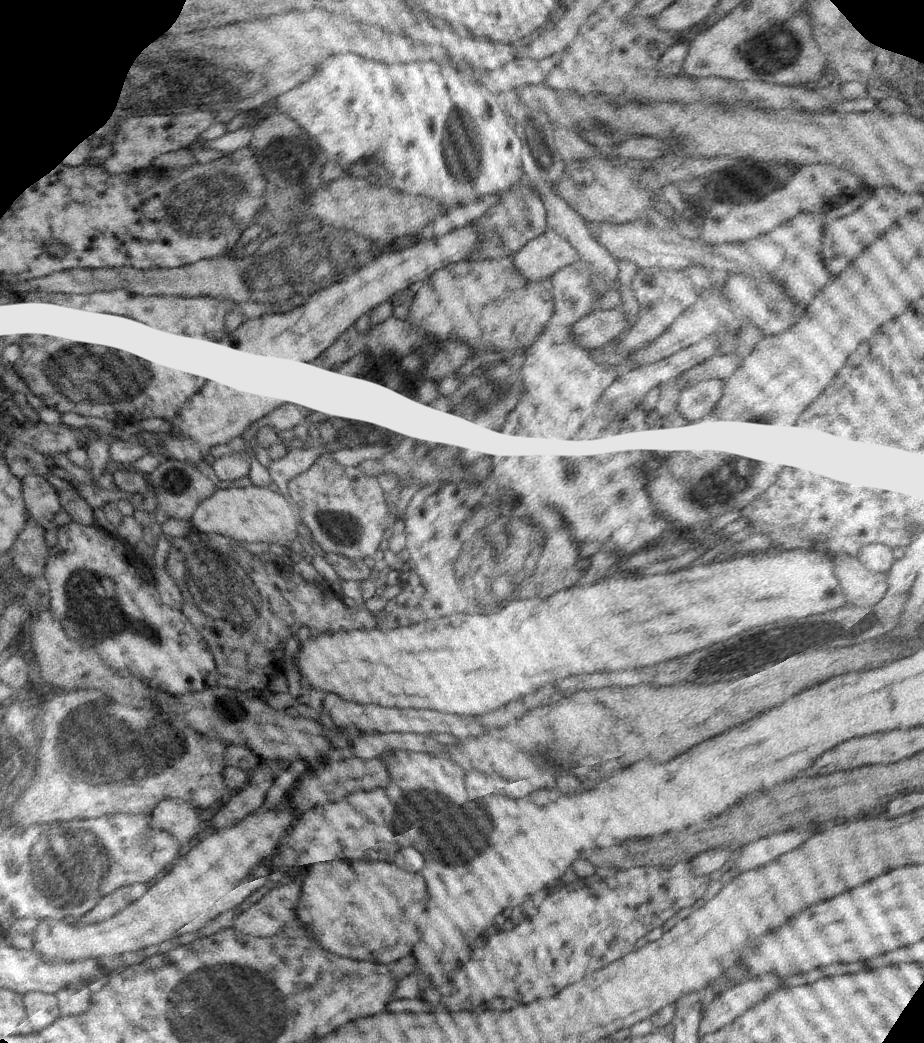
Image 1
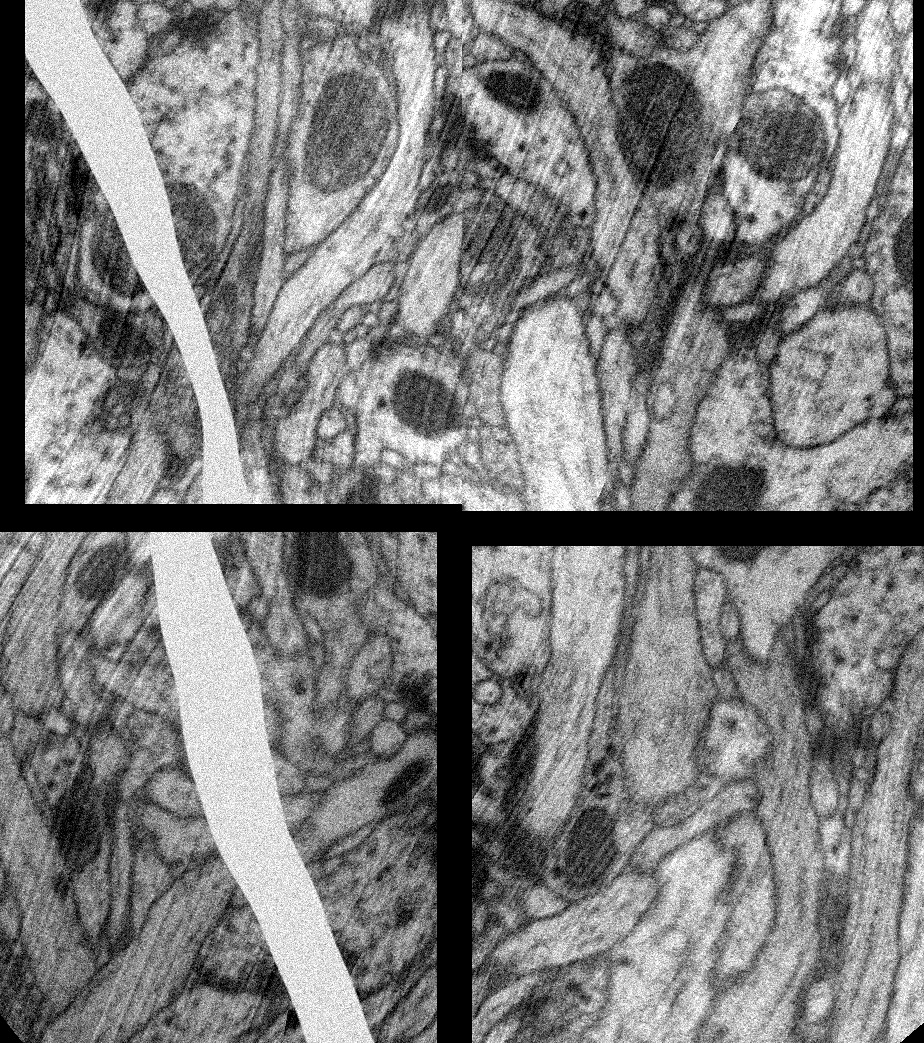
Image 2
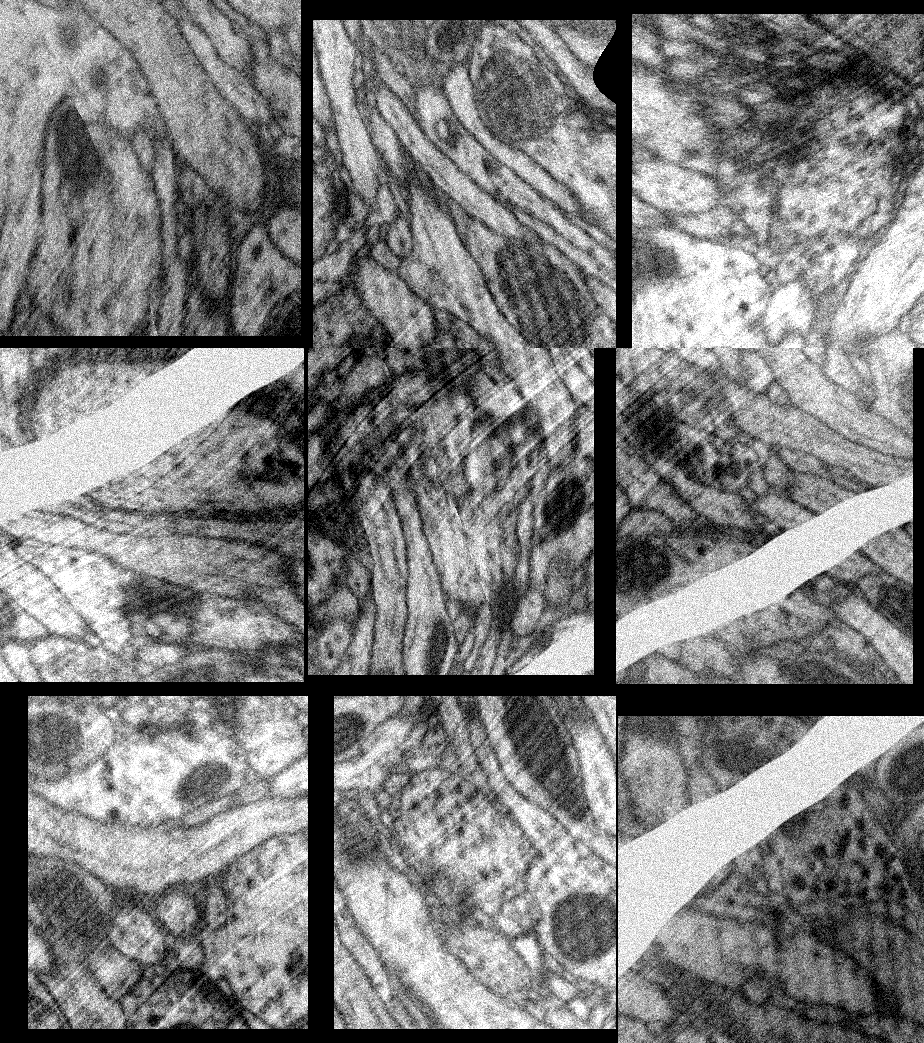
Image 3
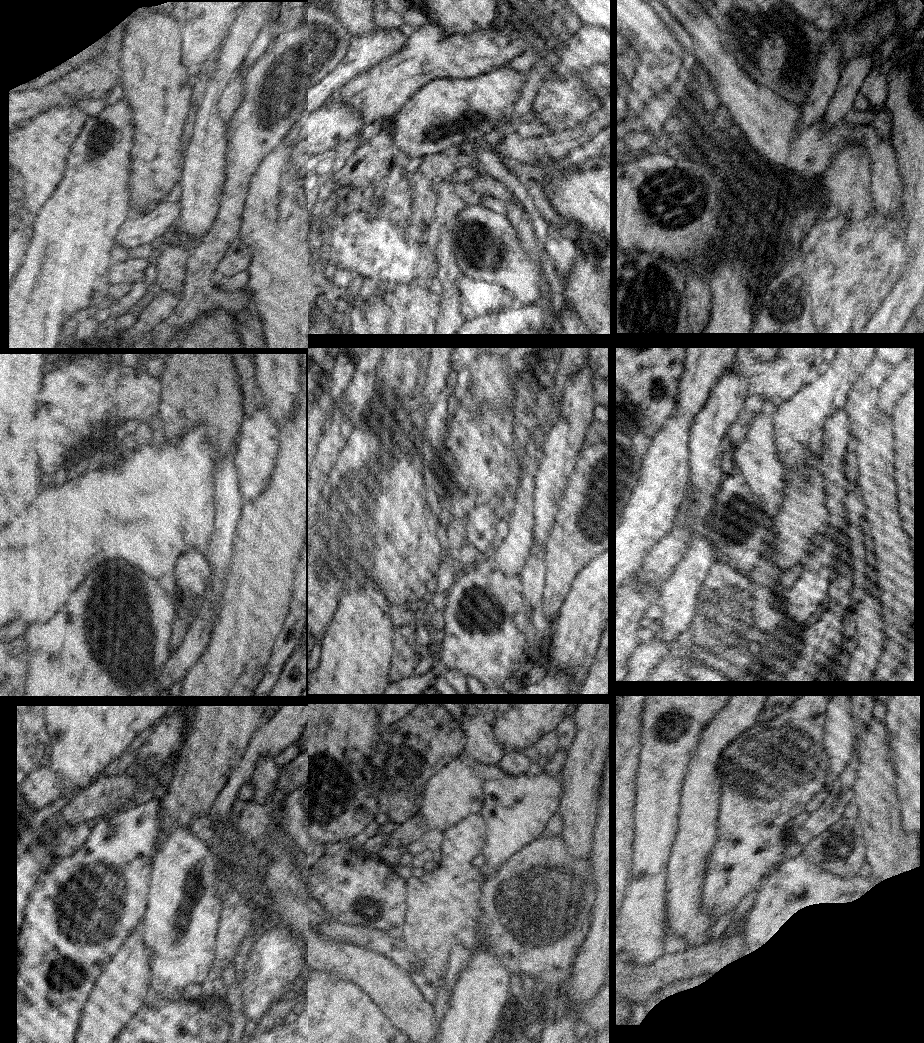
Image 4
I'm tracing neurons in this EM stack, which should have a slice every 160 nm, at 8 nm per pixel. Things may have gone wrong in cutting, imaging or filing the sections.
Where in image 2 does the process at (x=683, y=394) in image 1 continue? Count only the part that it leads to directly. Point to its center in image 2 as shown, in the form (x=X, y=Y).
(x=389, y=739)

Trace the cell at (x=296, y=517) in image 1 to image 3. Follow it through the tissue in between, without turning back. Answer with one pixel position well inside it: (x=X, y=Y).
(x=409, y=320)

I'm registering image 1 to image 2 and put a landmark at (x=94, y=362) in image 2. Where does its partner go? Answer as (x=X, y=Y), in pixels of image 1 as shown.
(x=335, y=146)

